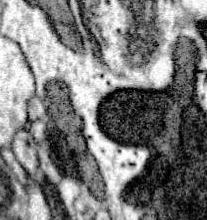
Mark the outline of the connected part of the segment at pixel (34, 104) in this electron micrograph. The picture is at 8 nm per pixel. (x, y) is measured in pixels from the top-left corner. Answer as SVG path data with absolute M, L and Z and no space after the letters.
M31 98L29 100L29 120L43 118L45 112L47 112L47 108L45 108L45 104L39 98Z

